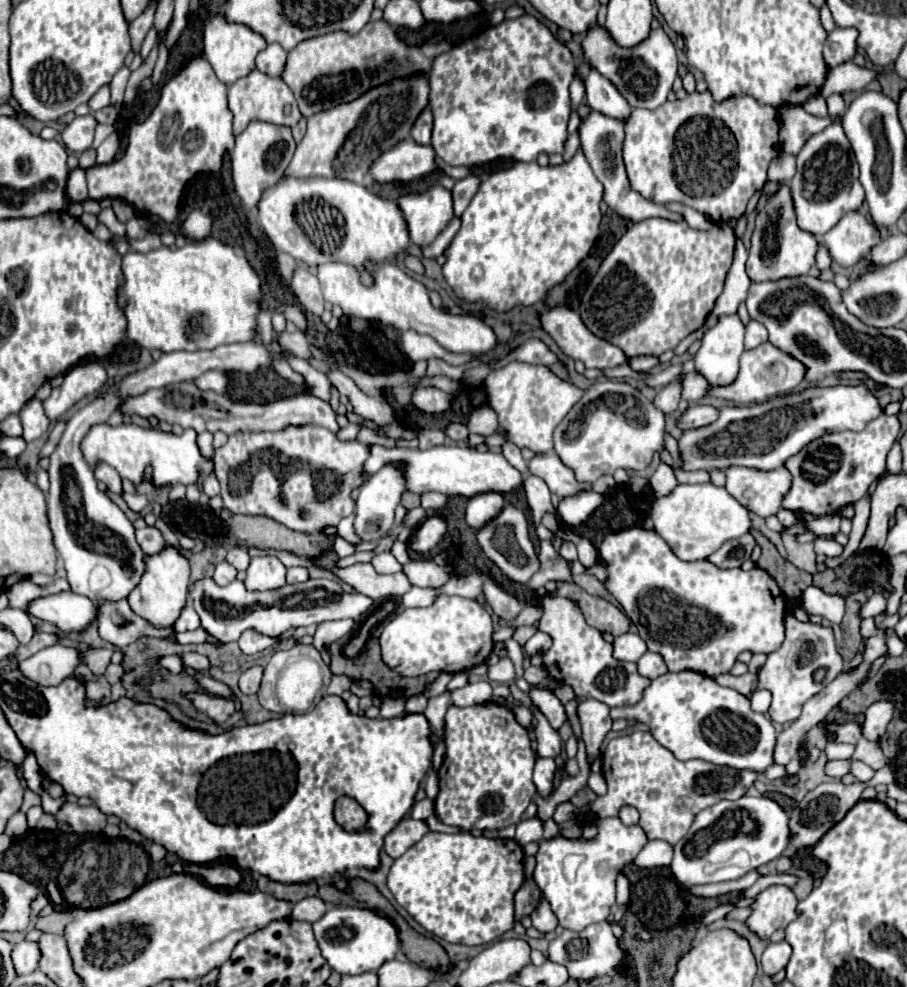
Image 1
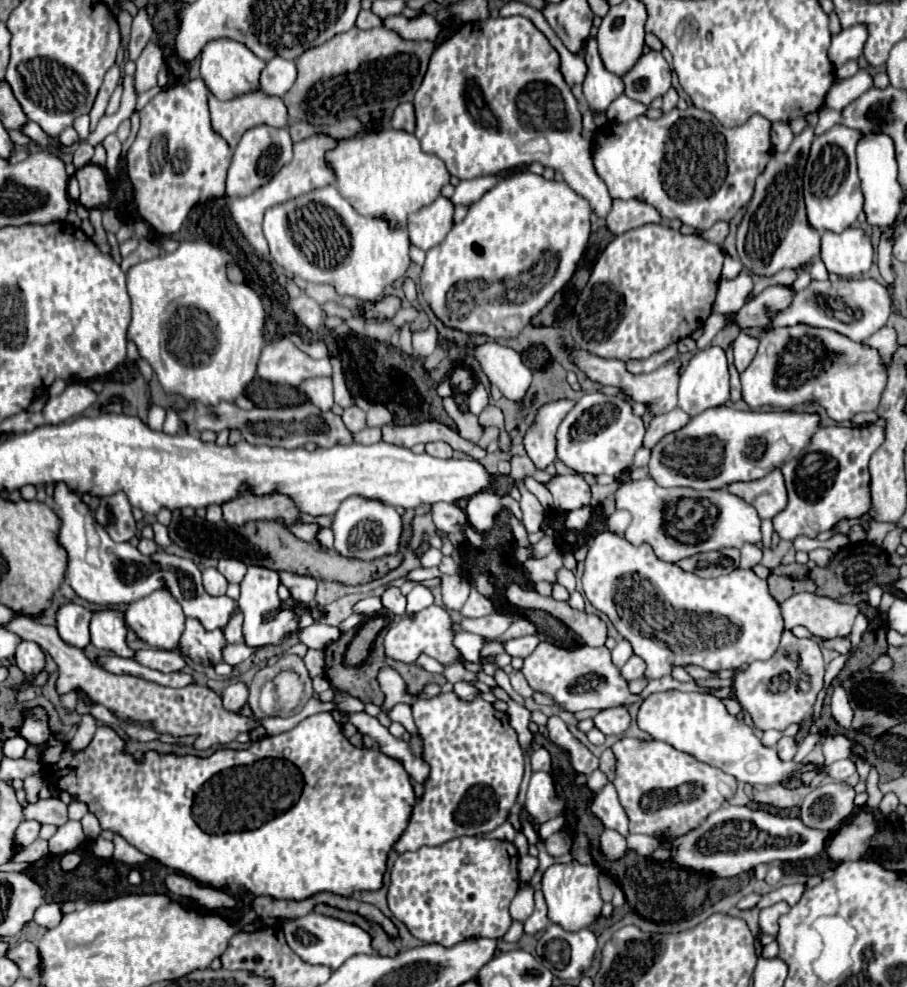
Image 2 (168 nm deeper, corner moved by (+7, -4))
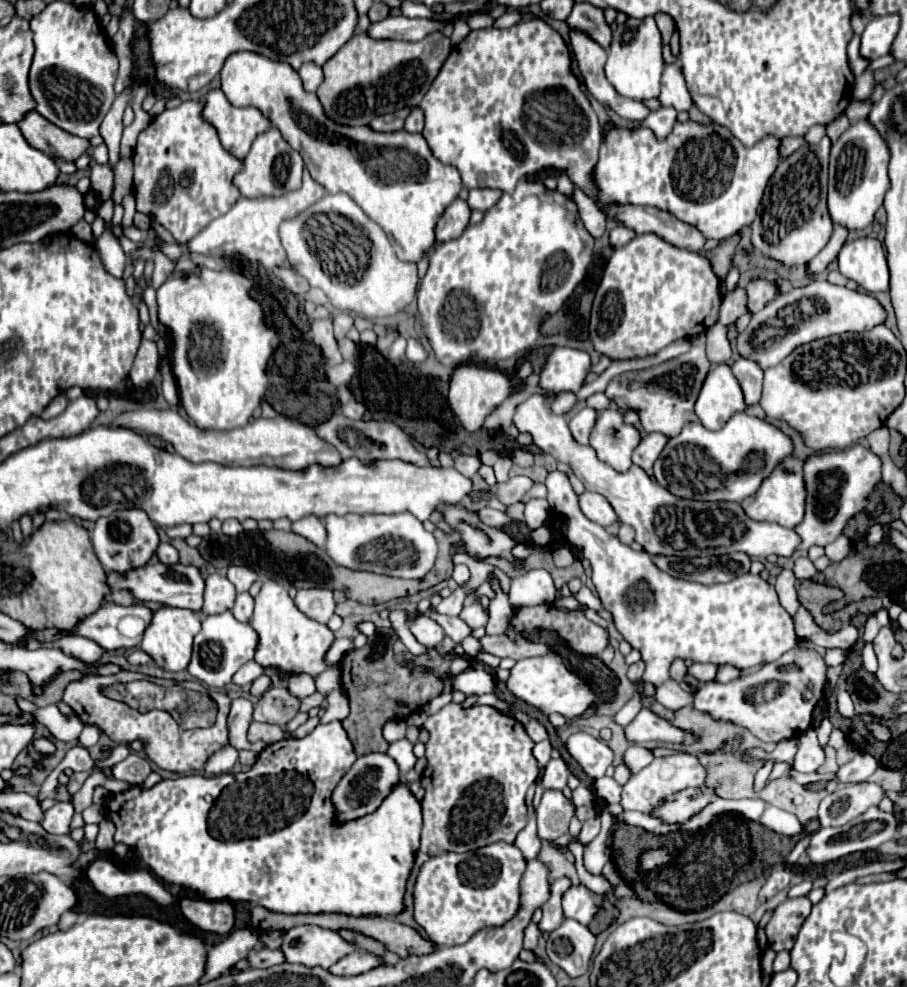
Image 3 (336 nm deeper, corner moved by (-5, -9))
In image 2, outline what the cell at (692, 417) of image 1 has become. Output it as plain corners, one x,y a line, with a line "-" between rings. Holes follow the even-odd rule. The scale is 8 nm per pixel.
674,408
672,412
666,412
666,414
658,414
658,416
654,416
652,422
650,422
648,428
646,428
644,446
646,446
646,448
656,446
666,434
684,428
684,426
688,424
688,420
690,420
690,416
688,416
684,410
680,410
680,408

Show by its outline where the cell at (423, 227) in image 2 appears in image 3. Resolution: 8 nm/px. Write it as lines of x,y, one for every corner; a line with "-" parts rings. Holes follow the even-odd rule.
456,199
446,213
442,215
442,219
436,225
436,239
438,241
450,241
450,239
458,239
464,229
468,227
468,219
470,219
470,207
466,201

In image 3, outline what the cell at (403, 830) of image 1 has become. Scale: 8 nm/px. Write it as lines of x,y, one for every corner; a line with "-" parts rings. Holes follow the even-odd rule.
448,703
442,711
428,717
422,727
430,733
430,739
426,743
428,765
420,779
420,785
426,789
420,849
428,855
438,855
446,851
464,853
496,841
514,843
516,835
528,823
526,791
538,777
538,763
532,755
534,741
526,735
522,723
488,705
466,709
458,703

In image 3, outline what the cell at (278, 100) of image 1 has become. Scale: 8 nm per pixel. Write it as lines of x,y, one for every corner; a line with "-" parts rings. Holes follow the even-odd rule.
210,89
202,97
202,117
218,131
222,147
236,159
244,159
252,141
270,129
270,121
258,109
230,105
222,89

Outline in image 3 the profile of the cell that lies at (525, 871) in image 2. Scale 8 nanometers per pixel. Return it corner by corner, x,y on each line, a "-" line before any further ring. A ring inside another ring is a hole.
530,923
530,925
526,927
526,933
524,933
524,947
526,947
526,949
536,949
538,937
540,937
538,925
536,925
536,923

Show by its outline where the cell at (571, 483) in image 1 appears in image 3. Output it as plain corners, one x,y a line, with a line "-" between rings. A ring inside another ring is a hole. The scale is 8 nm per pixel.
584,491
580,495
580,507
582,507
582,513
590,521
594,521
594,523
598,523
602,527
610,527
610,525
618,523
618,517
616,517
612,505
604,497
600,497
600,493

